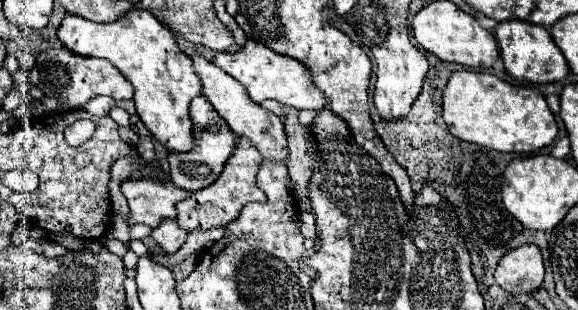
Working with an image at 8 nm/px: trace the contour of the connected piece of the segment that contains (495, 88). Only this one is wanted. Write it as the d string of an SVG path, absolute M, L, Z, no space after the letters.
M456 71L442 93L442 117L448 131L468 143L476 143L502 153L534 153L550 145L558 135L556 119L540 91L510 85L490 73Z

